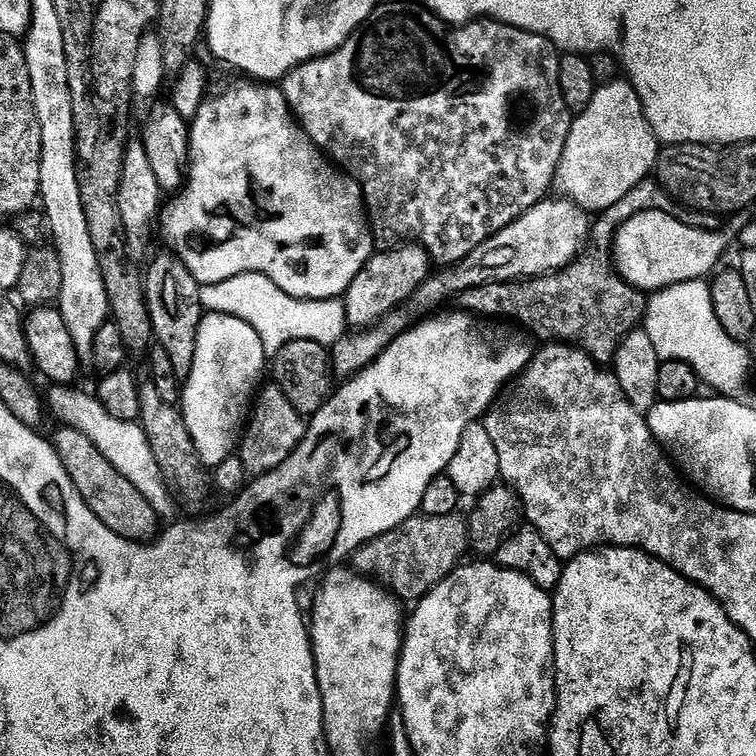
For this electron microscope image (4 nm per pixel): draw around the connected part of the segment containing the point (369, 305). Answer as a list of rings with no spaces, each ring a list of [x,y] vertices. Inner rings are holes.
[[[396,246],[393,252],[377,251],[368,264],[354,278],[343,297],[352,330],[373,329],[396,309],[407,305],[413,294],[422,287],[433,271],[434,264],[426,249],[419,246]]]

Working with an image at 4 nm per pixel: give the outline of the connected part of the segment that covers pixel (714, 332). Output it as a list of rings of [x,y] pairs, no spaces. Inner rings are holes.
[[[703,279],[682,282],[656,292],[650,302],[650,319],[647,324],[646,331],[661,357],[664,360],[686,361],[699,372],[701,381],[708,377],[708,366],[716,366],[722,362],[720,354],[730,354],[728,358],[734,360],[734,364],[736,360],[738,364],[740,360],[750,360],[749,349],[743,343],[734,346],[733,336],[722,326],[712,301],[712,289]]]

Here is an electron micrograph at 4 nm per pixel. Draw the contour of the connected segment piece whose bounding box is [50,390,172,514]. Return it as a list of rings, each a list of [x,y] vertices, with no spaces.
[[[56,390],[52,400],[50,396],[51,409],[53,406],[57,414],[64,419],[63,423],[67,427],[77,428],[80,432],[87,434],[94,442],[94,446],[98,446],[98,450],[102,450],[102,454],[106,454],[106,458],[114,462],[114,466],[120,473],[128,476],[130,482],[134,482],[134,486],[142,490],[142,494],[153,504],[156,511],[167,514],[172,508],[172,500],[168,497],[163,482],[160,481],[161,473],[158,471],[157,456],[152,451],[151,443],[143,427],[130,420],[114,418],[114,414],[110,414],[103,402],[95,395],[87,396],[84,392],[72,391],[76,390]]]

